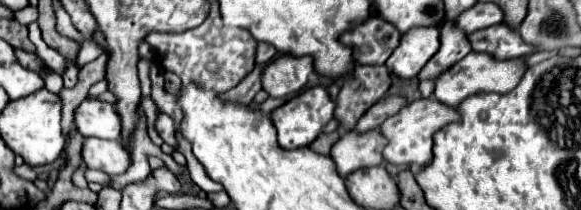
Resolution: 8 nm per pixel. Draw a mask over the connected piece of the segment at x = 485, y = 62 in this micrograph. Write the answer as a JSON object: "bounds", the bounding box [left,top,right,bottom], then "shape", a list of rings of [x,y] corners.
{"bounds":[433,51,525,107],"shape":[[[471,51],[469,55],[465,55],[459,63],[453,63],[447,71],[443,71],[437,79],[435,79],[435,91],[433,91],[433,97],[449,107],[457,107],[457,103],[461,103],[465,97],[469,95],[475,95],[479,91],[499,91],[499,93],[507,93],[511,91],[521,75],[523,75],[523,69],[525,69],[525,63],[523,59],[513,59],[513,61],[499,61],[499,59],[493,59],[491,55],[487,53],[477,53],[477,51]]]}

